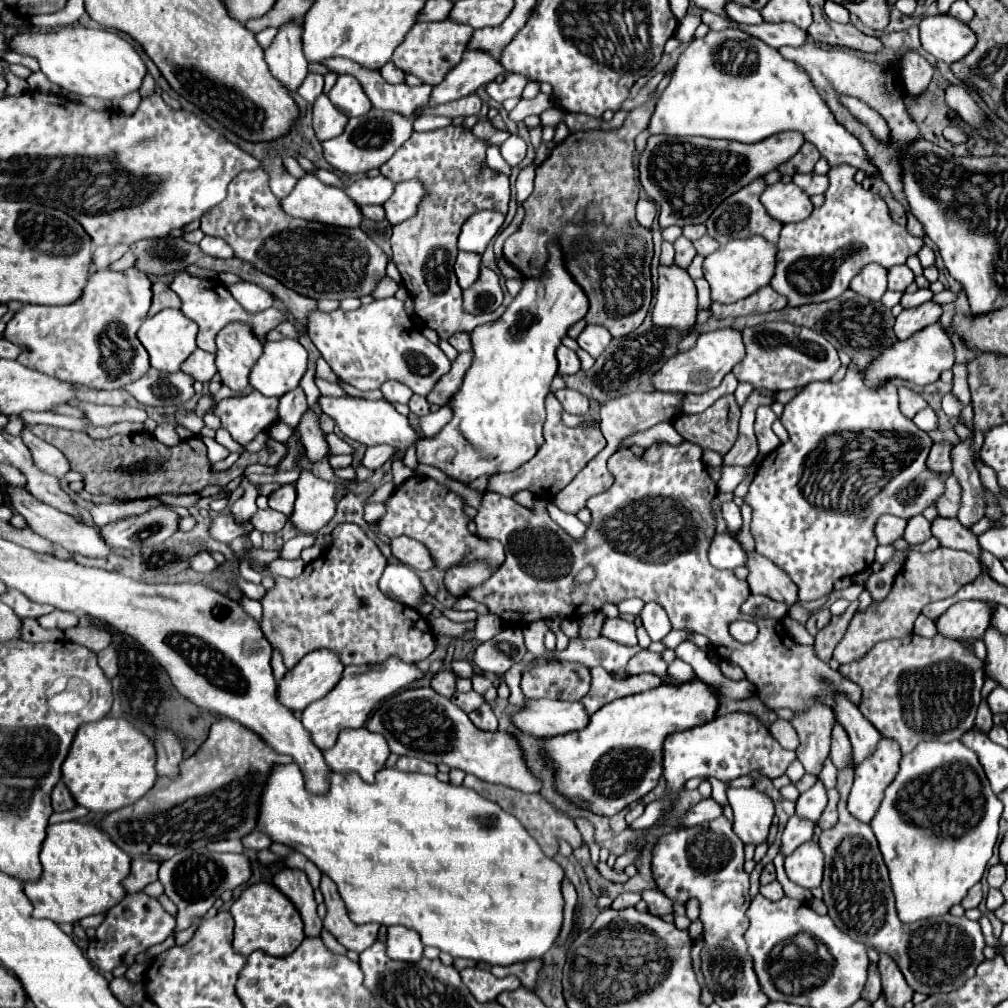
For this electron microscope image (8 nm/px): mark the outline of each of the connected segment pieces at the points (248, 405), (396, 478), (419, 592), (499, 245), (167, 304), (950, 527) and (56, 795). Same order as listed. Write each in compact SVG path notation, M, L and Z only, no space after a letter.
M252 390L250 394L220 400L212 412L236 442L248 444L256 434L268 432L278 424L278 398L266 398L258 390Z
M394 459L392 462L392 475L395 486L398 486L410 477L415 476L416 473L413 469L405 466L402 460Z
M400 562L386 566L380 578L380 590L384 590L388 598L412 608L416 608L428 594L418 574L410 566L404 566Z
M519 204L517 207L516 215L515 215L513 221L511 222L511 224L508 227L506 227L496 237L495 242L494 242L494 254L495 254L497 262L503 256L502 249L503 249L504 242L511 234L516 232L520 228L520 226L523 222L524 216L525 216L525 210L524 210L522 204Z
M154 282L152 284L152 292L154 292L154 298L152 298L152 306L150 306L150 312L148 312L148 316L154 316L154 314L158 314L160 310L164 310L164 308L180 308L180 298L178 298L178 294L174 294L166 284L162 284L162 282Z
M936 518L932 522L932 534L940 540L942 546L946 548L956 548L956 550L964 550L970 552L972 556L978 558L982 574L988 574L988 566L982 562L982 548L978 544L978 536L974 532L970 532L968 528L964 528L958 518Z
M58 782L56 788L54 788L54 792L52 792L52 806L54 806L56 812L64 812L64 810L76 808L76 802L74 802L74 798L72 798L72 794L66 788L64 782Z

